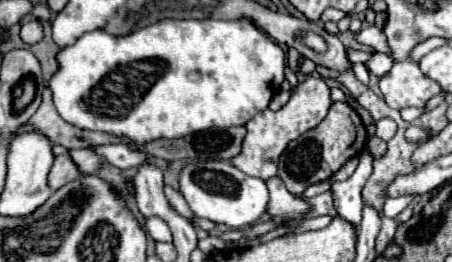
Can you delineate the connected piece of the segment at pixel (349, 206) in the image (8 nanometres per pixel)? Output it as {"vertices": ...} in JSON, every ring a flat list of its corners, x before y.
{"vertices":[[362,153,358,157,358,167,346,181,334,181,330,191,334,195,334,207,340,217,348,219,352,225,360,225,362,217,362,187,372,173,372,155]]}

